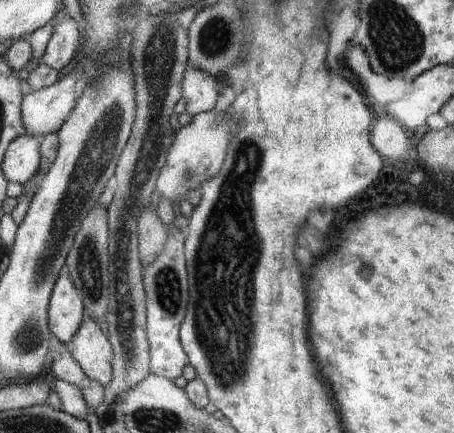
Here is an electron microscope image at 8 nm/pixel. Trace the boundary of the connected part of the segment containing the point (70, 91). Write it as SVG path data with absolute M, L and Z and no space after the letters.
M81 65L51 87L23 96L21 119L28 135L41 139L46 134L58 132L76 106L82 87Z

